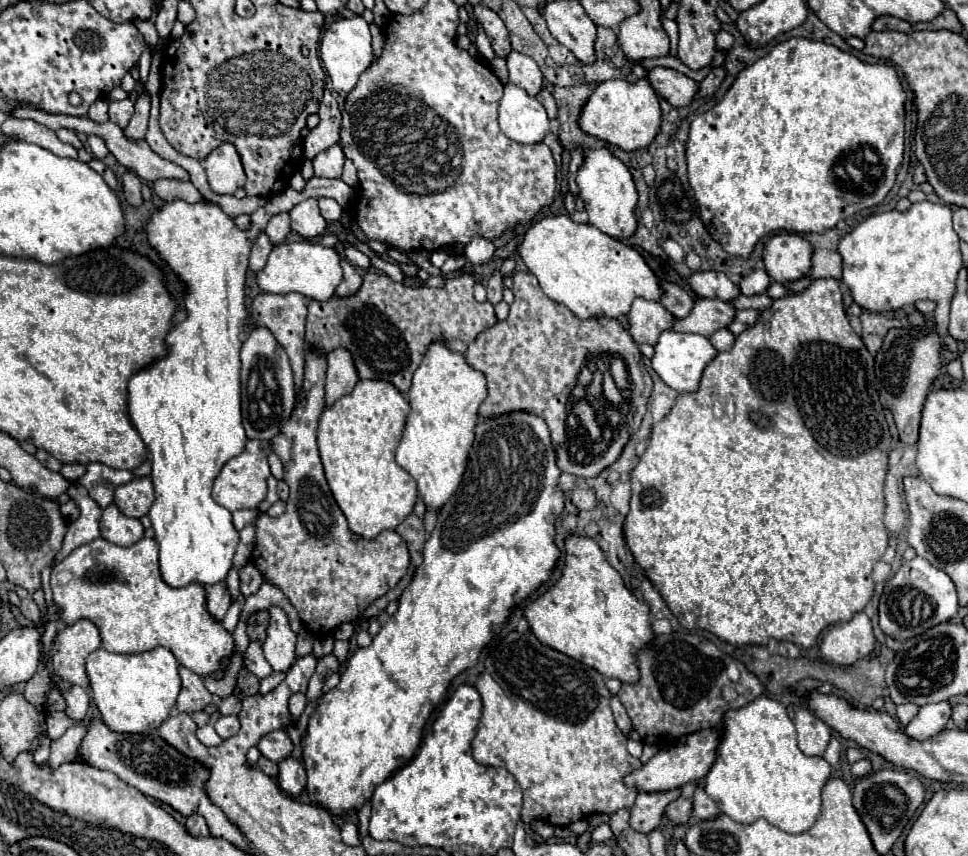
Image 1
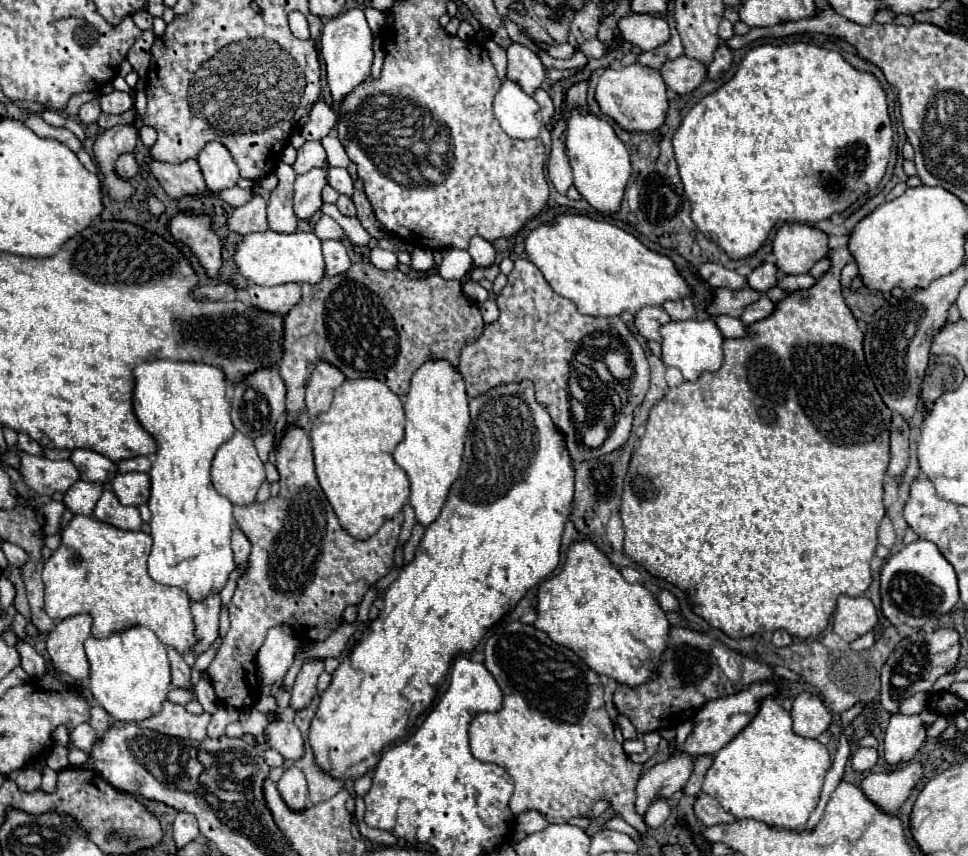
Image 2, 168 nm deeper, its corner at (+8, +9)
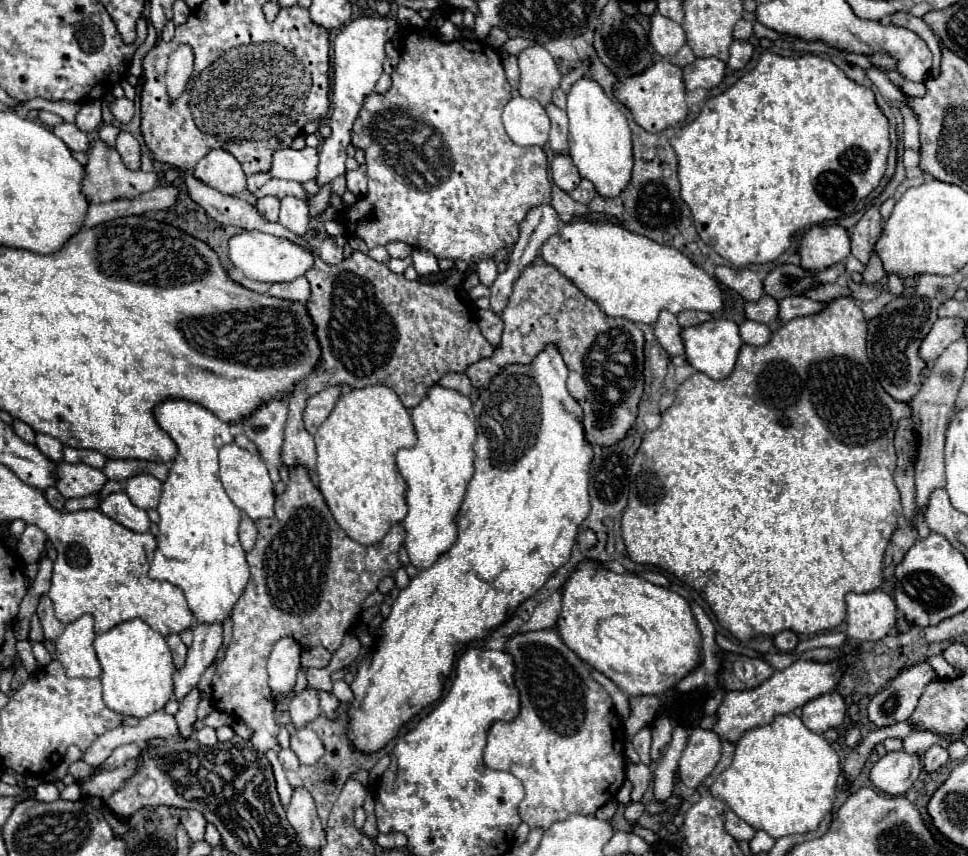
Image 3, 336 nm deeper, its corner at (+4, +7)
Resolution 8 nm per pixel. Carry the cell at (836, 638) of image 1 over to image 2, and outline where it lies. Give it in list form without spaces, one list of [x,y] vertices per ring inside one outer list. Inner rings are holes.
[[[846,596],[838,598],[838,608],[834,614],[834,632],[846,642],[852,642],[866,632],[874,630],[878,624],[878,610],[866,596]]]

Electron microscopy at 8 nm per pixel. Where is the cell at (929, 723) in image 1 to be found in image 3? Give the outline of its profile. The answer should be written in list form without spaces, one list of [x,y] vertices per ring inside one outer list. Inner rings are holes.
[[[904,750],[886,752],[870,770],[870,780],[888,794],[904,794],[922,768],[920,754],[908,754]]]

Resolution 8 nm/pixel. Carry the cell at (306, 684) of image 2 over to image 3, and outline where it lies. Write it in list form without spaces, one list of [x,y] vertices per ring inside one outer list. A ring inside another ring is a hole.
[[[304,688],[300,694],[296,694],[290,700],[290,718],[296,728],[310,724],[318,714],[320,714],[320,700],[318,700],[318,690],[316,688]]]

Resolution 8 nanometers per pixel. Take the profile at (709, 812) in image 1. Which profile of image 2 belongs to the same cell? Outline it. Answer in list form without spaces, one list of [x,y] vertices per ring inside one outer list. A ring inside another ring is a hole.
[[[700,792],[694,804],[694,812],[698,816],[698,820],[702,820],[706,826],[716,826],[716,824],[732,824],[736,822],[736,818],[732,814],[728,814],[716,798]]]

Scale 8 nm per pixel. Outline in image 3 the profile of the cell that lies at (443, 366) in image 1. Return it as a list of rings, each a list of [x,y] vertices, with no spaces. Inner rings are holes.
[[[434,384],[428,388],[426,398],[412,408],[412,422],[418,434],[418,444],[414,448],[400,450],[396,466],[408,484],[408,516],[404,518],[406,550],[410,562],[422,570],[434,564],[434,560],[438,560],[438,556],[456,542],[458,530],[454,518],[474,474],[472,444],[476,440],[476,418],[468,396]]]

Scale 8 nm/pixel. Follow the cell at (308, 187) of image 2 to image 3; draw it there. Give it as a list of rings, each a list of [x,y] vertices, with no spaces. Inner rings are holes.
[[[358,16],[340,28],[340,34],[334,38],[334,92],[332,92],[332,114],[328,126],[332,128],[330,138],[324,140],[320,150],[320,164],[318,164],[318,186],[332,182],[334,178],[346,172],[346,146],[350,144],[352,124],[362,108],[362,100],[370,94],[382,74],[384,64],[384,44],[396,34],[400,22],[392,16],[372,18],[372,16]]]

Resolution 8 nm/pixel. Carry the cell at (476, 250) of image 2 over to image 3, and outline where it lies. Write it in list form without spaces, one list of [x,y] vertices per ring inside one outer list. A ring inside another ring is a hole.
[[[486,258],[486,260],[480,260],[480,262],[478,262],[476,272],[478,272],[482,284],[492,286],[492,282],[494,282],[496,276],[498,276],[498,266],[496,266],[496,262],[494,262],[492,258]]]

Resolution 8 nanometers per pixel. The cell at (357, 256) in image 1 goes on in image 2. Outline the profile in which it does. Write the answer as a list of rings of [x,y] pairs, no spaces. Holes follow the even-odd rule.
[[[382,248],[370,250],[370,262],[374,262],[374,266],[378,266],[378,268],[382,268],[382,270],[396,270],[398,264],[400,264],[394,252],[382,250]]]

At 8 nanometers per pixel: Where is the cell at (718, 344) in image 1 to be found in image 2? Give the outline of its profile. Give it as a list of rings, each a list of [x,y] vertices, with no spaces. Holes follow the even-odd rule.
[[[718,316],[716,322],[718,322],[718,328],[722,330],[724,338],[744,338],[746,336],[746,326],[738,318]]]

